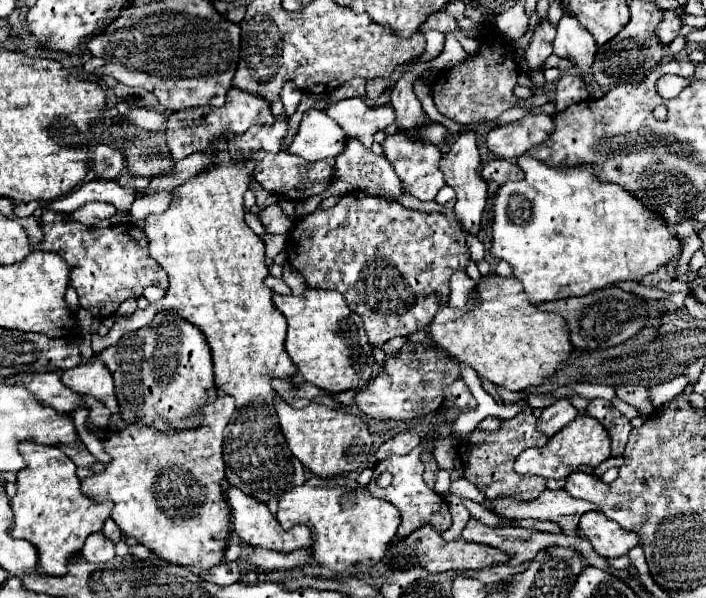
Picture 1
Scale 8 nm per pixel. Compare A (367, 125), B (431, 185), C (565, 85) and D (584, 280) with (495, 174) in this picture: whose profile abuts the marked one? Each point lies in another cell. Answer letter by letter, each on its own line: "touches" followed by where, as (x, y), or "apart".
A: apart
B: apart
C: apart
D: touches (515, 180)

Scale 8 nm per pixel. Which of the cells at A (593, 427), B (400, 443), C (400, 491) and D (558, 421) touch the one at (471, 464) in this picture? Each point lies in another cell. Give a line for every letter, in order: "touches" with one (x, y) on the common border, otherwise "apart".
A: touches (524, 450)
B: apart
C: apart
D: touches (540, 431)

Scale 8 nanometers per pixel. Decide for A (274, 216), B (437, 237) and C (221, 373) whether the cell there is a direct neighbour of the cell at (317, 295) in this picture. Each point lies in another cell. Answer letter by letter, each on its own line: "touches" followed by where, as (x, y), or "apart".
A: apart
B: touches (347, 306)
C: touches (285, 336)

